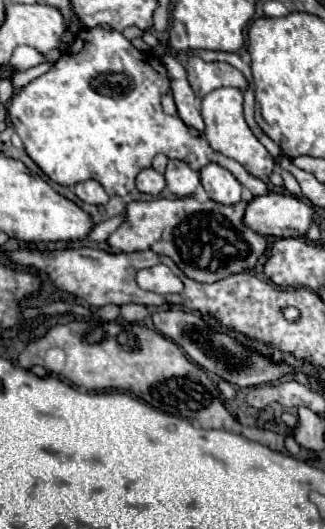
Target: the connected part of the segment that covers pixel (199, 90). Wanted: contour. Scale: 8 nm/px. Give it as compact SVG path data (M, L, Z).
M198 56L188 58L188 82L198 98L204 98L218 86L234 86L246 90L246 78L240 70L226 62L204 62Z

